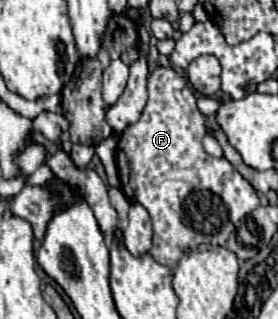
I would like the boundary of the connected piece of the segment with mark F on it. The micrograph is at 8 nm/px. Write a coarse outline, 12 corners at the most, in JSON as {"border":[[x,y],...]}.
{"border":[[171,67],[149,75],[119,139],[131,203],[149,255],[175,269],[225,247],[259,197],[205,153],[205,119]]}

